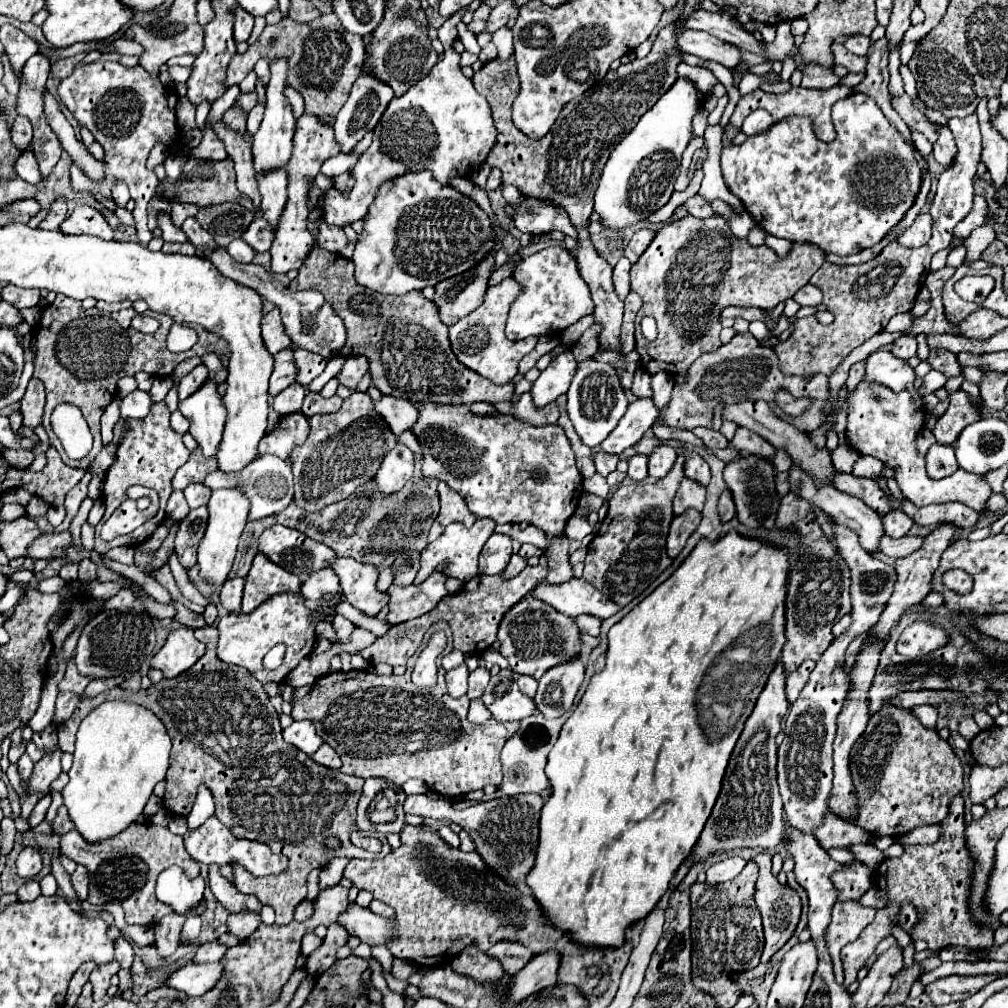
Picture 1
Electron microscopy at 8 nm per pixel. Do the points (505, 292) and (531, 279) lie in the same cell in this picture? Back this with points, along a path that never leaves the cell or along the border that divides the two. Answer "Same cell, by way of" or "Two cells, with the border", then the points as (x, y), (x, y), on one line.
Two cells, with the border (512, 276), (518, 280), (520, 285), (523, 285), (523, 293), (510, 307), (505, 332)

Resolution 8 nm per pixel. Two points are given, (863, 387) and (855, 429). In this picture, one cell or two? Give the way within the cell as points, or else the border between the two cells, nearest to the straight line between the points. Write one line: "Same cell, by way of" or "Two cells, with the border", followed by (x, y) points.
Same cell, by way of (858, 408)

